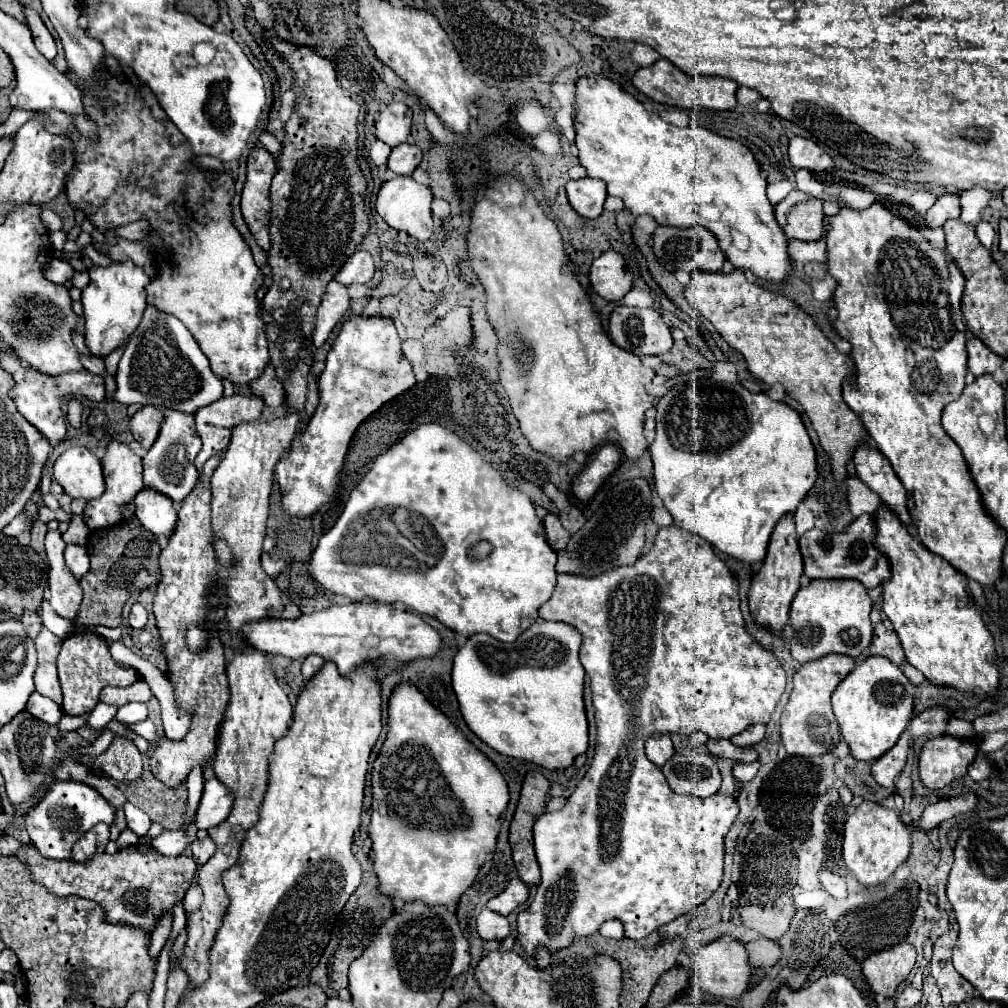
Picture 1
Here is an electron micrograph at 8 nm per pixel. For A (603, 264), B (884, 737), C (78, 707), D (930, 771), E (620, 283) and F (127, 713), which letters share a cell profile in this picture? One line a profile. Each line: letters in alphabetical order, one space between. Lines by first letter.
A E
B
C
D
F

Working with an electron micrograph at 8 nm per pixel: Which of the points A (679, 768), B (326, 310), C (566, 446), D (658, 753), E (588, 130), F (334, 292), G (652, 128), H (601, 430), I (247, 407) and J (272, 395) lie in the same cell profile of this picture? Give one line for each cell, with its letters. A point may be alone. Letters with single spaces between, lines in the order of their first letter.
A
B F
C H
D
E G
I
J

